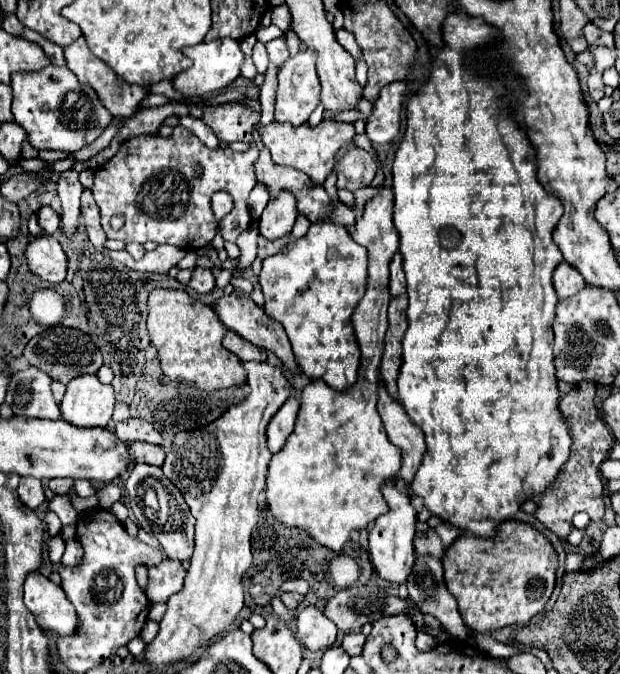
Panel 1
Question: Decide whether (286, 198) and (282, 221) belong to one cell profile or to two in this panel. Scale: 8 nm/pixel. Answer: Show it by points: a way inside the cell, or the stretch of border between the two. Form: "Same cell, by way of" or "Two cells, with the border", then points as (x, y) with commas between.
Same cell, by way of (286, 212)

